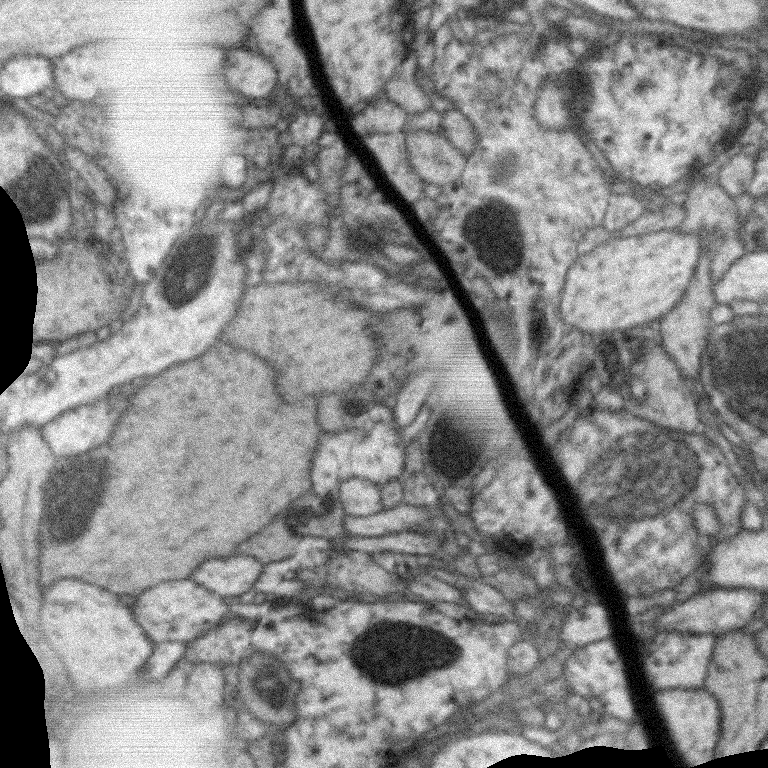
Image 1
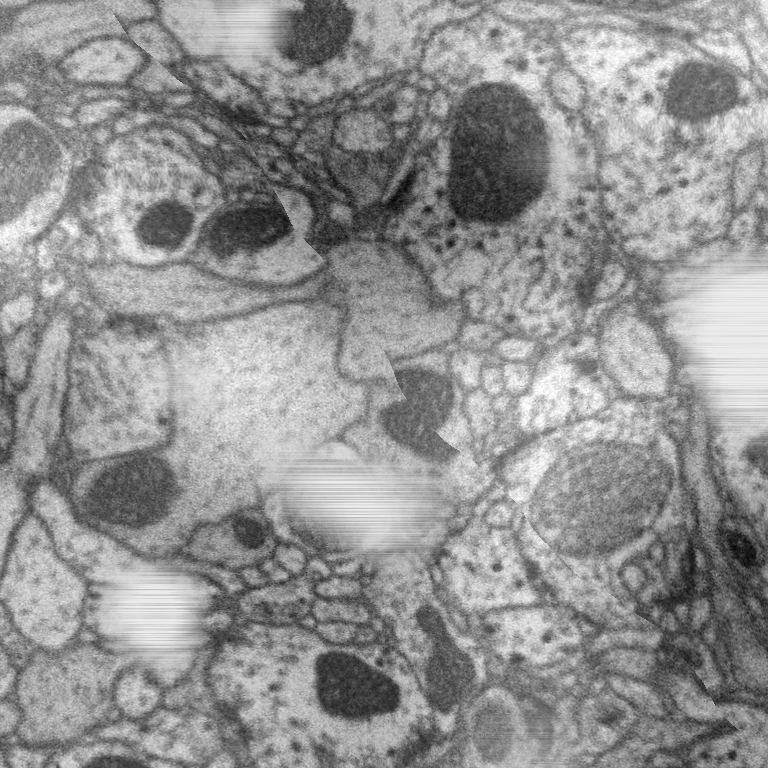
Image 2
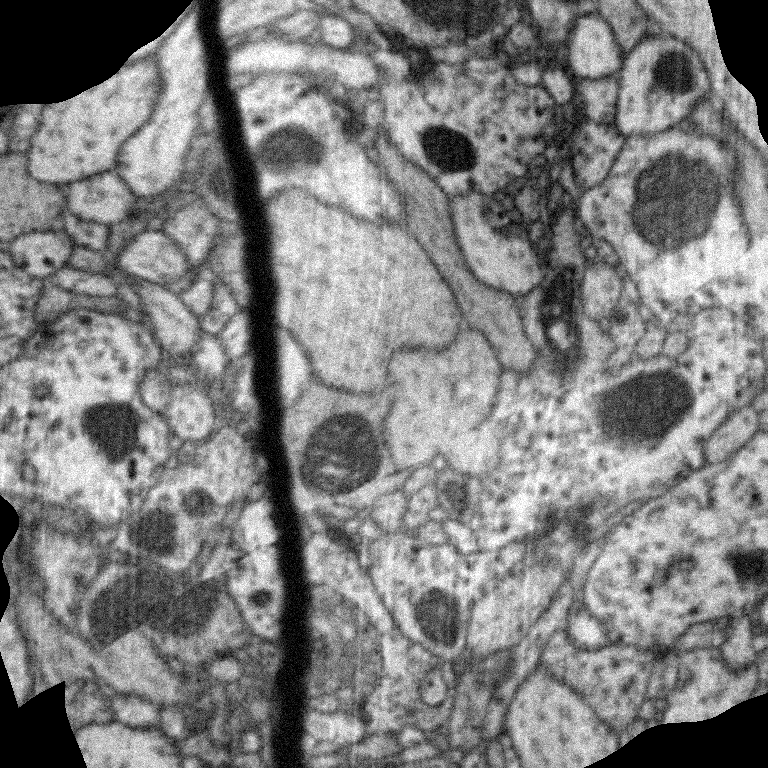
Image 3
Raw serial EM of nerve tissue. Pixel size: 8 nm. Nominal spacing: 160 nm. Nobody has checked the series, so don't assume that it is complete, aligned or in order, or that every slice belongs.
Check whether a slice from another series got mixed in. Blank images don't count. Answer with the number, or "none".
none

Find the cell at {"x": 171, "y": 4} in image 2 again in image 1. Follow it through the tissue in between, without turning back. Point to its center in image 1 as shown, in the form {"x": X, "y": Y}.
{"x": 251, "y": 75}

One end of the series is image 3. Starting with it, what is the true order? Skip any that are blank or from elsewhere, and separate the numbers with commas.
3, 2, 1

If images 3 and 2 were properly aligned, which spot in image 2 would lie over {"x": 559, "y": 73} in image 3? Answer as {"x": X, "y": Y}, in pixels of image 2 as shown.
{"x": 142, "y": 95}

